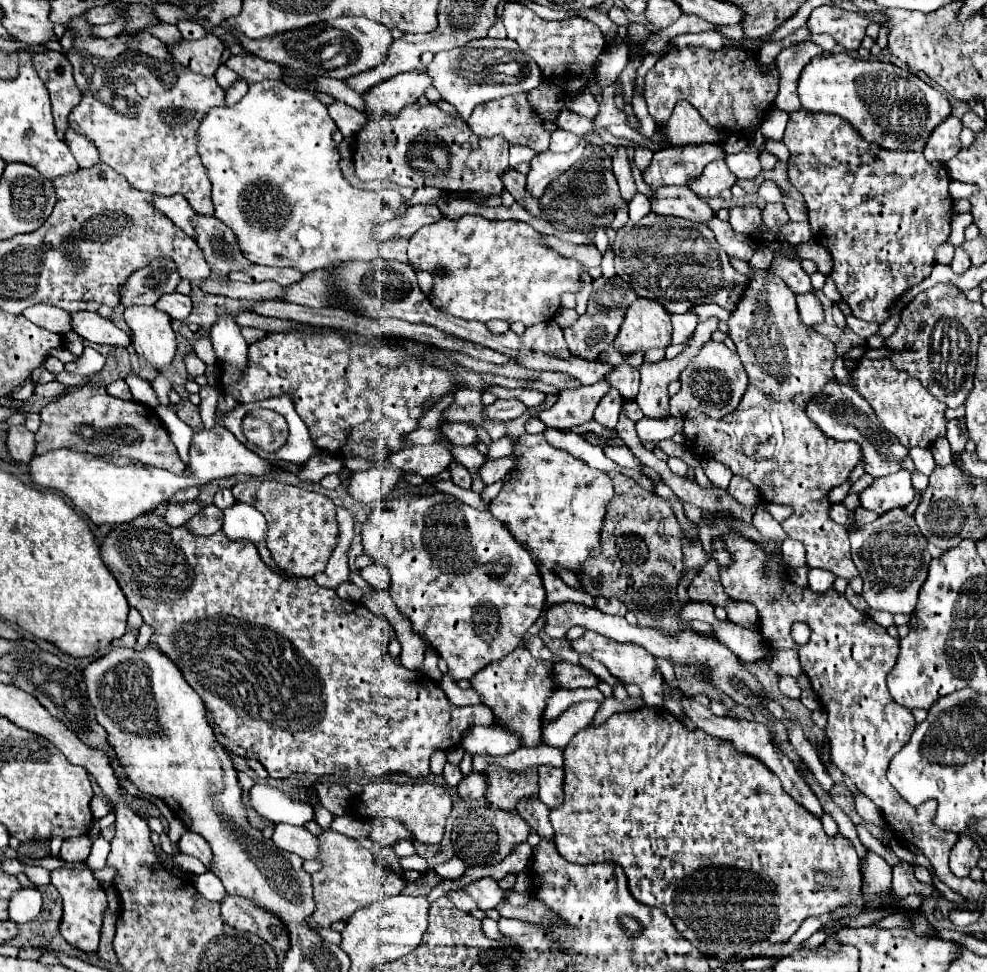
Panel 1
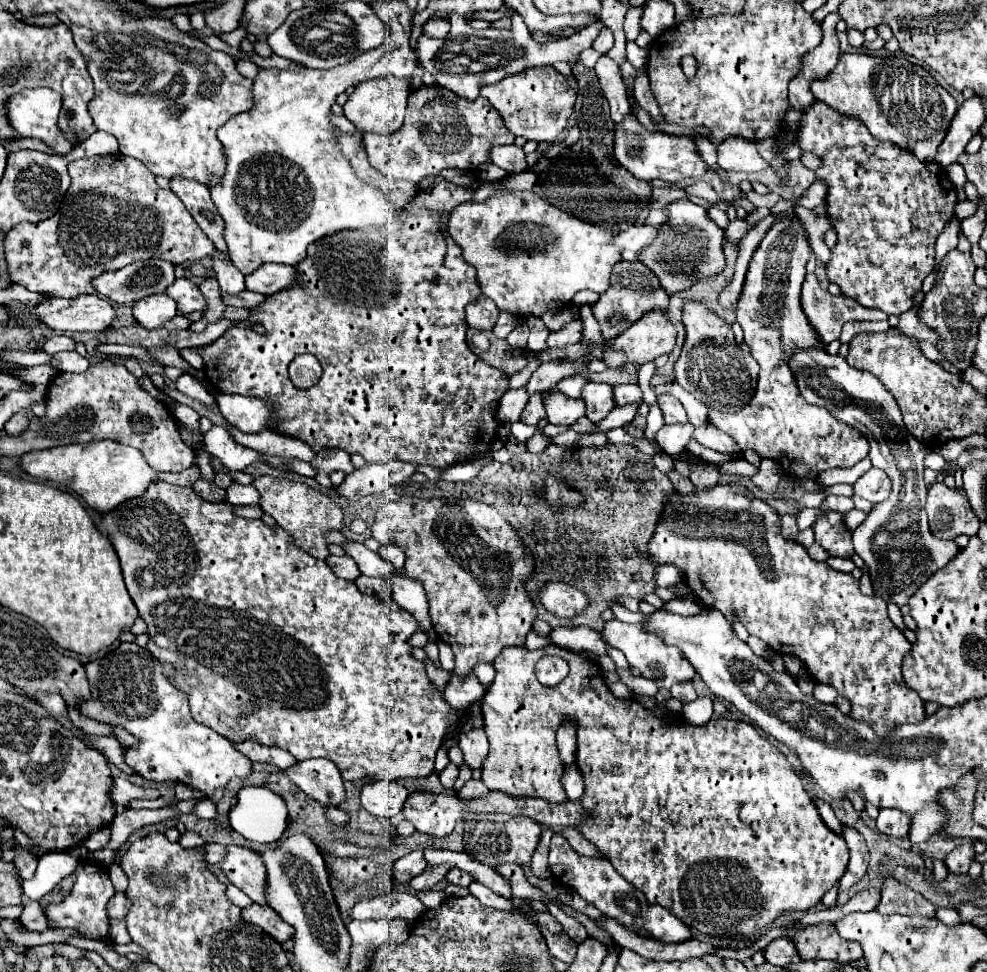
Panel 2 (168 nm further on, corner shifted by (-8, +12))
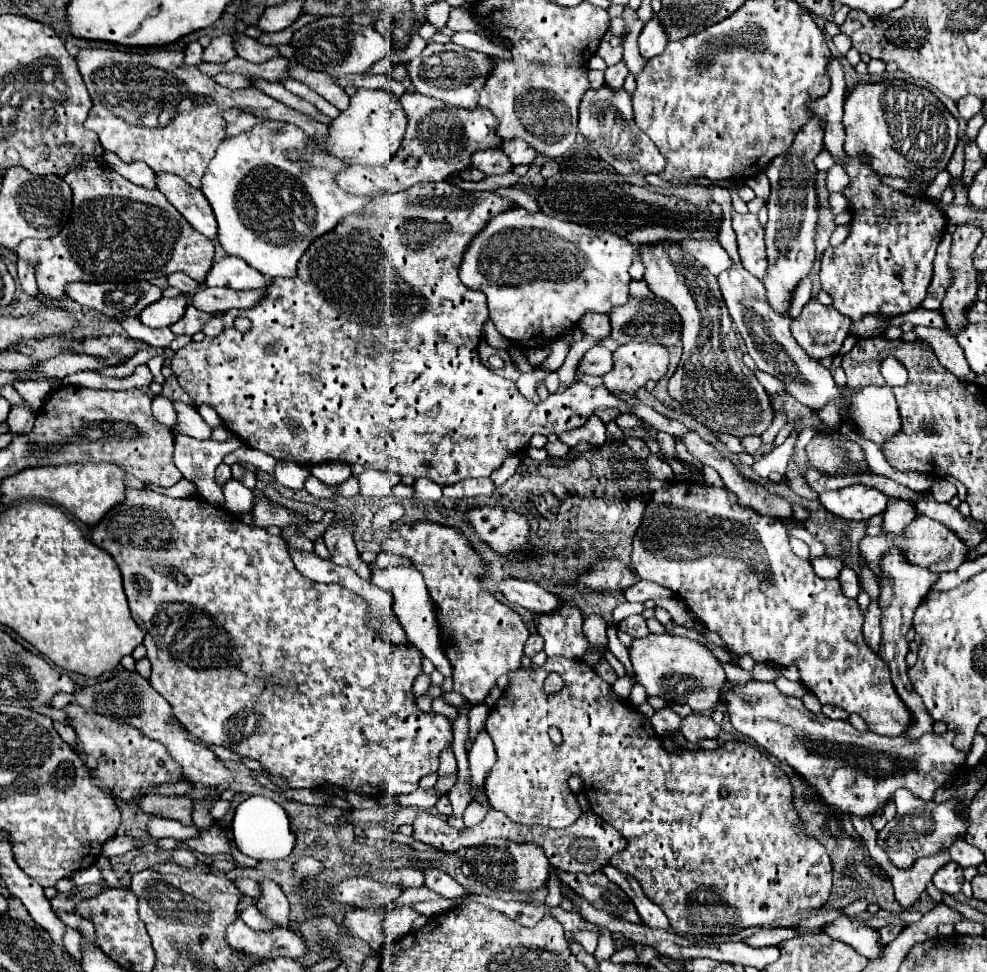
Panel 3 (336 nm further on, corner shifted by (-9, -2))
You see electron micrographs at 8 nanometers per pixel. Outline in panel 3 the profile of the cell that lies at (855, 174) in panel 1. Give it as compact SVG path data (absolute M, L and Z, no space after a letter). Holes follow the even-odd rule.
M846 155L846 161L840 165L850 177L850 185L842 191L842 195L848 199L852 221L846 241L838 247L828 247L824 251L820 269L822 289L832 295L834 309L850 319L864 319L866 315L898 317L916 311L926 299L928 285L932 281L932 261L948 223L944 211L938 207L936 201L928 197L912 197L884 185L882 175L876 173L862 157Z

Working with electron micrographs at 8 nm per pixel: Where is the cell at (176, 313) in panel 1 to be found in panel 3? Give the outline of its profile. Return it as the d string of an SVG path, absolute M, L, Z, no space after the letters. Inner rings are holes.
M188 303L186 311L184 311L184 317L182 317L180 321L176 321L174 325L170 325L170 329L172 329L174 335L194 335L194 333L202 331L202 327L204 327L212 317L214 317L212 313L200 311L200 309L196 309L192 303Z

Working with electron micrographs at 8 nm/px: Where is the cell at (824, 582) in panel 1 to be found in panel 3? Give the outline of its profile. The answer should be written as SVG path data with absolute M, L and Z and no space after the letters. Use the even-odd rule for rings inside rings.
M842 567L842 571L840 571L840 583L842 583L842 593L846 595L846 597L852 597L852 599L856 599L856 595L858 595L858 591L860 591L860 585L858 585L858 575L850 569L850 567Z

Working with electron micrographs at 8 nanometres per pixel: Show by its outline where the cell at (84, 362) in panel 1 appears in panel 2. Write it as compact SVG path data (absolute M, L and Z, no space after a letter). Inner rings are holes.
M67 351L67 353L57 353L53 355L53 359L49 361L49 365L57 371L75 371L81 373L89 367L87 359L81 357L77 351Z

